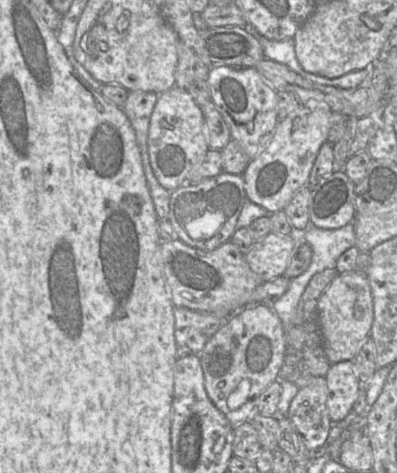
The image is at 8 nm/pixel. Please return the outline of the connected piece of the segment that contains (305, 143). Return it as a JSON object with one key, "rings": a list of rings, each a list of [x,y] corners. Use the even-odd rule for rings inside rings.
{"rings":[[[306,104],[278,121],[275,130],[263,141],[261,151],[249,162],[242,175],[249,200],[270,213],[284,210],[295,193],[308,183],[318,152],[327,141],[332,112],[326,104]]]}

